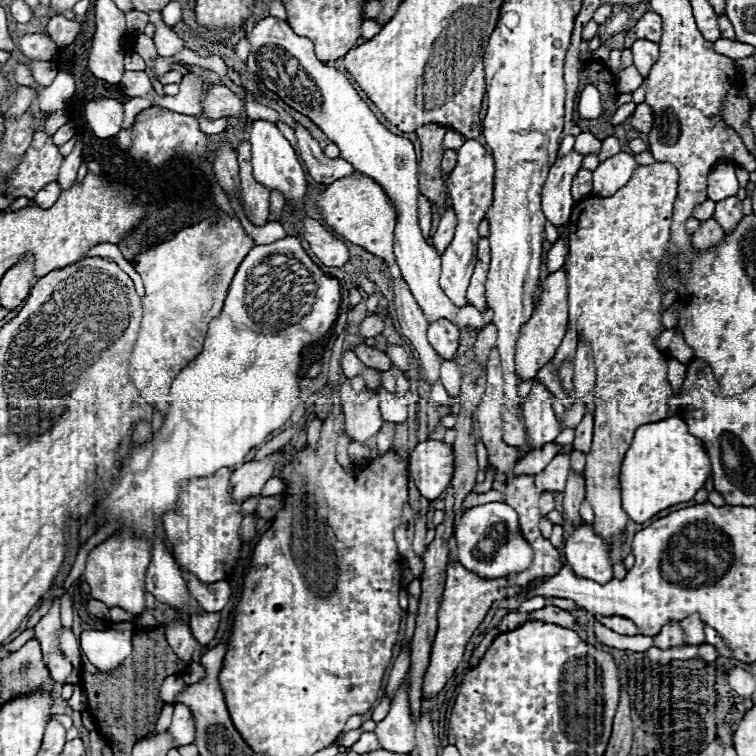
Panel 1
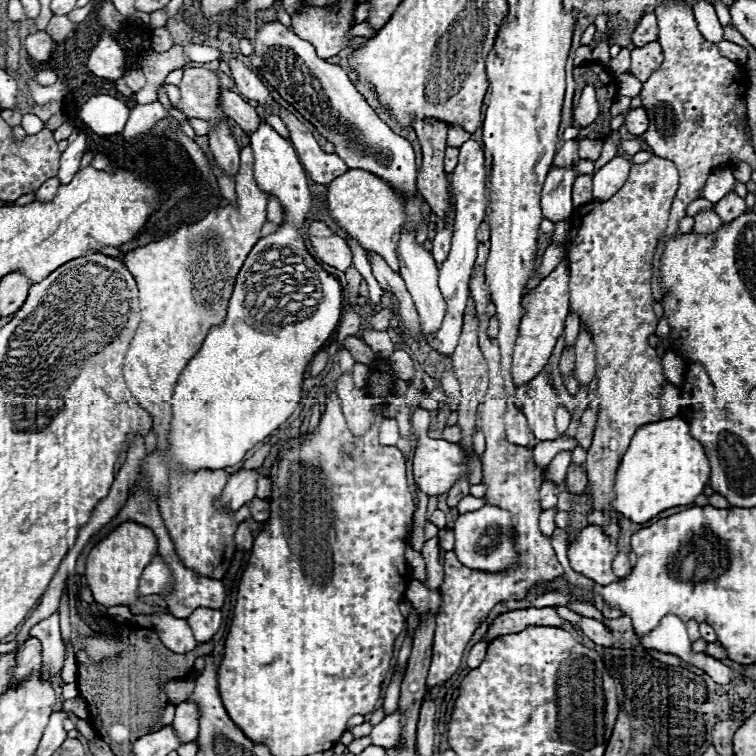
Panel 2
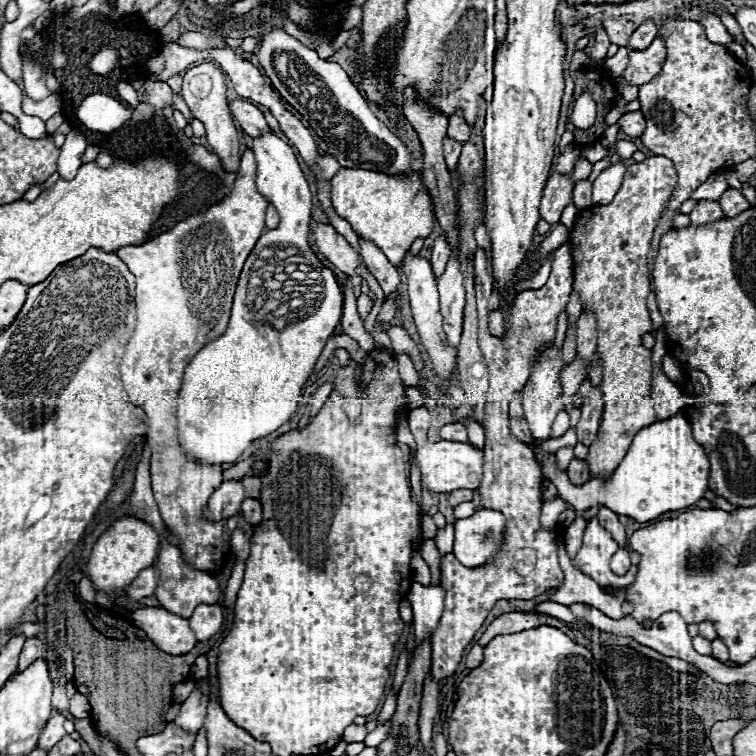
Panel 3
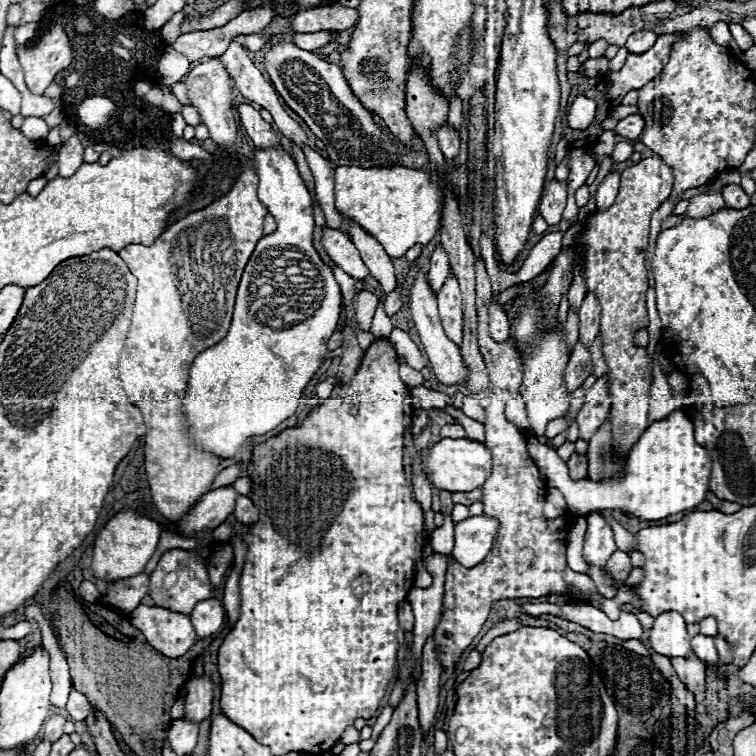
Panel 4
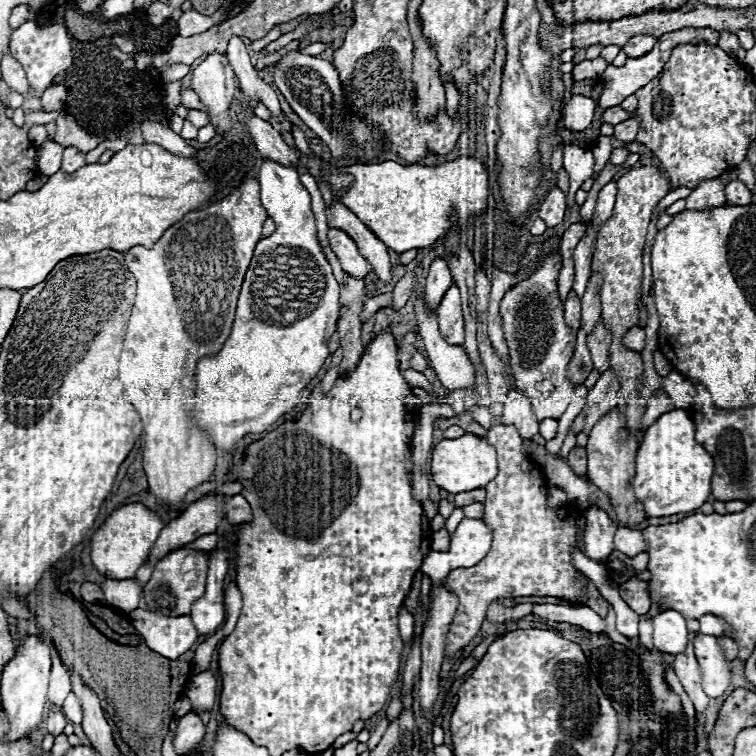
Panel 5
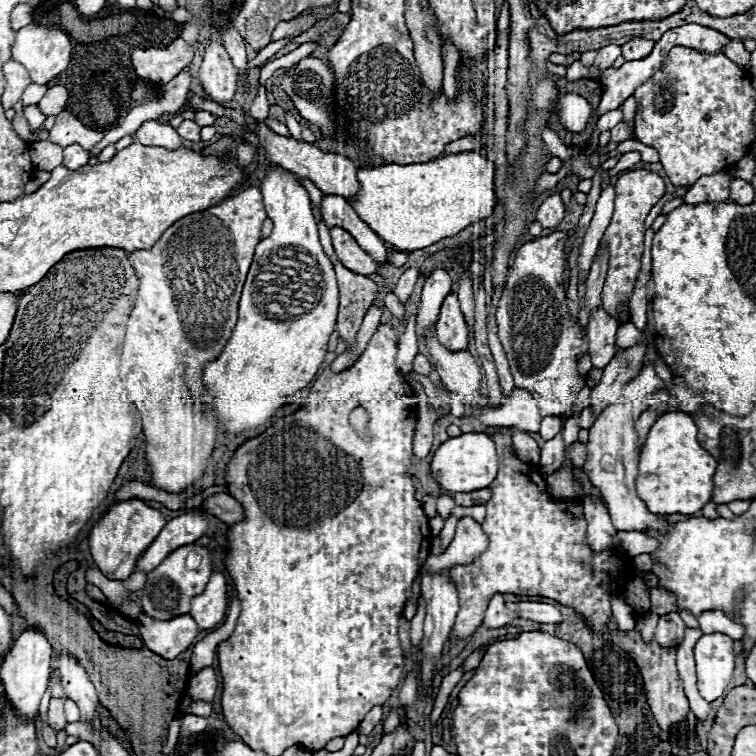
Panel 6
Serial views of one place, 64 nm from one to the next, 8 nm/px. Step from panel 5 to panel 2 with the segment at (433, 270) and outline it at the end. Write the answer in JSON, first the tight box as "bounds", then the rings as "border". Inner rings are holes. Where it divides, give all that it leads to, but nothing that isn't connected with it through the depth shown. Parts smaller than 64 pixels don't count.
{"bounds":[432,222,452,266],"border":[[[444,222],[444,228],[438,230],[438,234],[432,240],[432,254],[438,262],[438,266],[446,260],[446,256],[450,252],[450,240],[452,240],[452,224]]]}

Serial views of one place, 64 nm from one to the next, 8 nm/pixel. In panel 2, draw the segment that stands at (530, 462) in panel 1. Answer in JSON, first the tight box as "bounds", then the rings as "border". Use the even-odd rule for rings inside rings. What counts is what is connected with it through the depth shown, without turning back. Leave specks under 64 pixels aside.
{"bounds":[532,438,576,470],"border":[[[556,438],[556,440],[538,442],[538,444],[532,448],[532,462],[536,464],[536,468],[544,470],[558,452],[574,450],[574,448],[576,448],[576,440],[574,440],[574,438]]]}

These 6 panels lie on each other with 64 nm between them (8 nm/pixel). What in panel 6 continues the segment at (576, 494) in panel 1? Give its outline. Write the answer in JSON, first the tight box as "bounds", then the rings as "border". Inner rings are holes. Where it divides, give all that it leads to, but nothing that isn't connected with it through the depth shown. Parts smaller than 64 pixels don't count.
{"bounds":[568,442,586,468],"border":[[[574,442],[568,448],[568,456],[570,456],[570,462],[572,462],[574,468],[582,468],[584,466],[584,460],[586,460],[586,446],[580,444],[580,442]]]}

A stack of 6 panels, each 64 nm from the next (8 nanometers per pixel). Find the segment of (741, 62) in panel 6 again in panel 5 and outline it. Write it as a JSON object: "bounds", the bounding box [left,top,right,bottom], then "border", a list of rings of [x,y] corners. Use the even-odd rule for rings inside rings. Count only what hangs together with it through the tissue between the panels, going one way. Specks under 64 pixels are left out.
{"bounds":[718,30,746,62],"border":[[[718,30],[718,32],[720,32],[718,46],[720,46],[724,52],[728,52],[732,58],[736,58],[738,62],[744,62],[744,54],[746,54],[746,50],[740,48],[736,34],[732,34],[732,32],[728,32],[728,30]]]}

